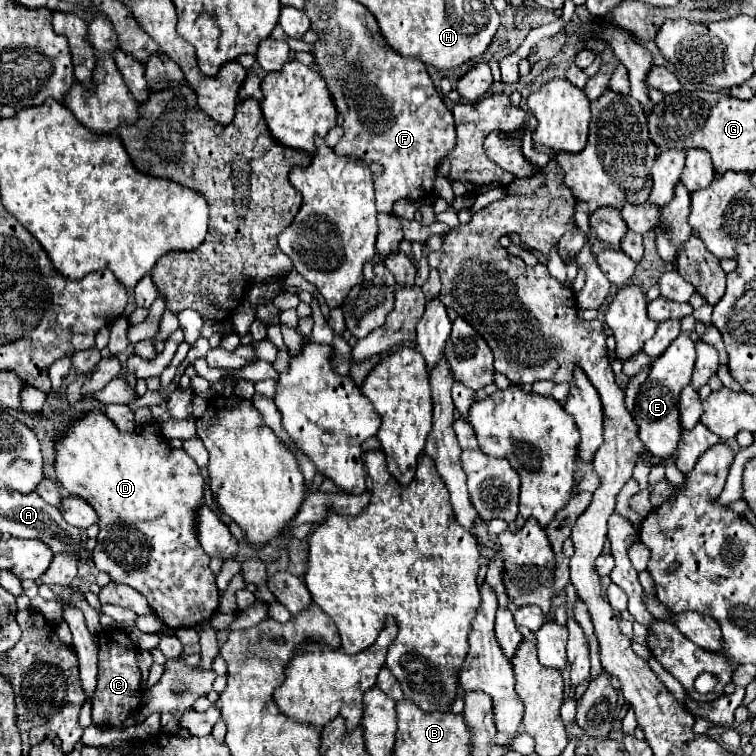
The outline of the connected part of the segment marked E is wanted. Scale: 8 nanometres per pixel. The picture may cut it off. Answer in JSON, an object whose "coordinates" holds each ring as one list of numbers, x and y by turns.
{"coordinates":[[680,333,668,349,650,365,648,379,640,387,634,403,634,419,638,425,638,439,644,443,646,451,650,451,654,457,670,457,676,451,678,439,682,435,680,427,680,405,678,397,682,387,686,387,692,379,694,369,694,343,686,333]]}

